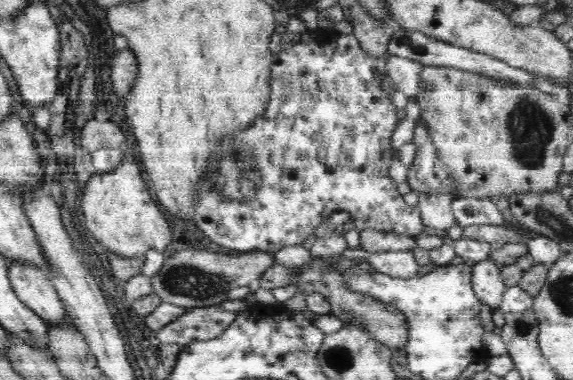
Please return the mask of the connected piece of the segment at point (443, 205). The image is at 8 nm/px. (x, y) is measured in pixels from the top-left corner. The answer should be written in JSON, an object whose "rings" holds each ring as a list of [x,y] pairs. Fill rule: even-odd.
{"rings":[[[451,192],[448,195],[421,195],[415,206],[422,216],[425,227],[446,228],[455,226],[453,213],[448,212],[448,204],[455,200],[455,195]]]}

